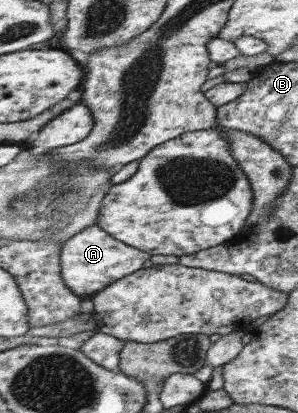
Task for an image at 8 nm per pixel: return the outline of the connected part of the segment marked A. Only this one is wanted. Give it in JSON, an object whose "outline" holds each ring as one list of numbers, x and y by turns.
{"outline":[[98,224,87,227,65,242,60,259,64,281,84,300,92,299,111,283,148,266,150,255,112,237]]}

